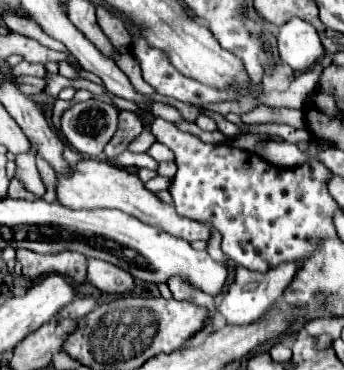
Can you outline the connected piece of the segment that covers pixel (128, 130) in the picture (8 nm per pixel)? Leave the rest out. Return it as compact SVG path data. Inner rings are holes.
M122 110L122 112L120 112L118 130L116 130L114 138L108 142L108 146L104 148L106 158L108 158L108 160L116 160L116 158L128 148L128 144L130 144L136 136L140 136L142 130L144 130L142 120L140 120L134 112Z

